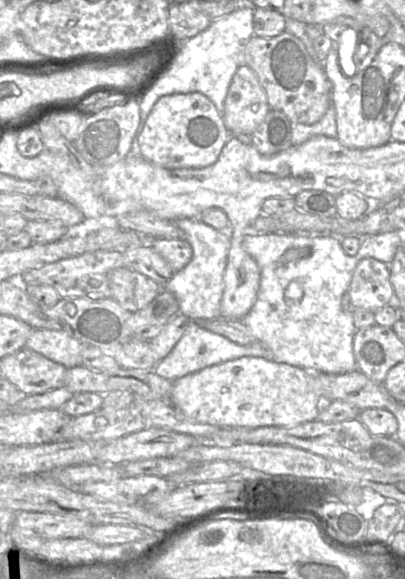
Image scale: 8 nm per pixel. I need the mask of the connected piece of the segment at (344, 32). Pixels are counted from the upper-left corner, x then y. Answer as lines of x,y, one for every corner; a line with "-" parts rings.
328,23
324,25
324,34
332,42
338,44
339,66
342,73
346,77
354,77
357,73
354,54
361,40
360,30
345,25

